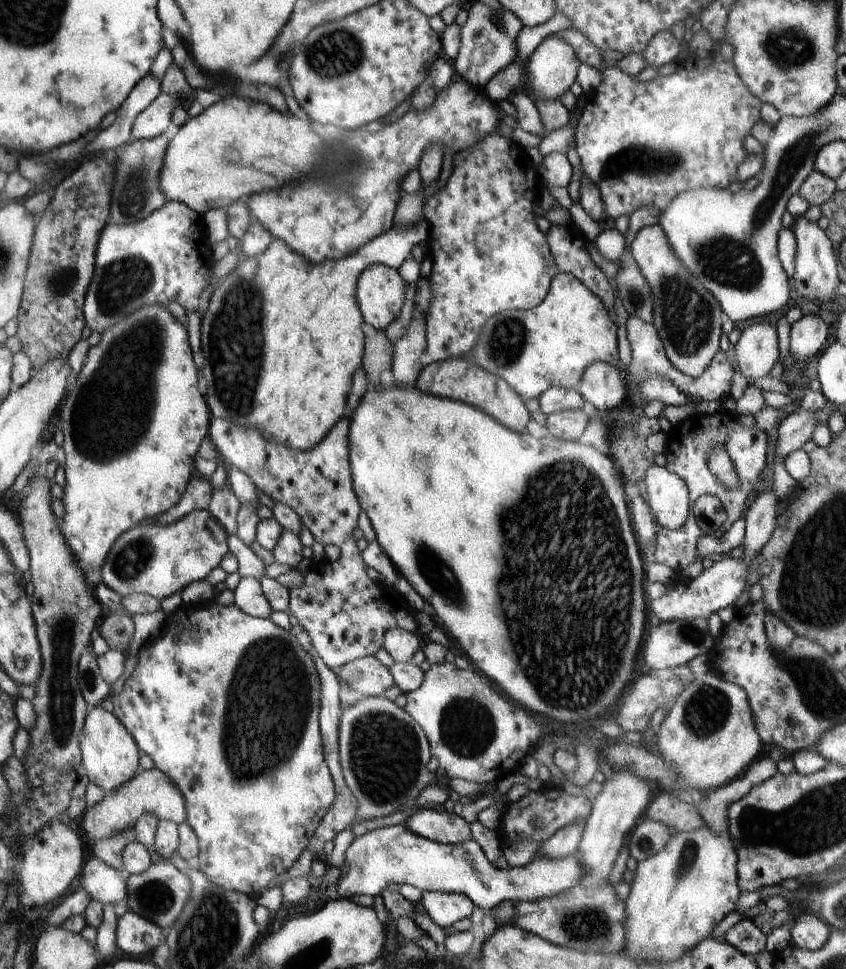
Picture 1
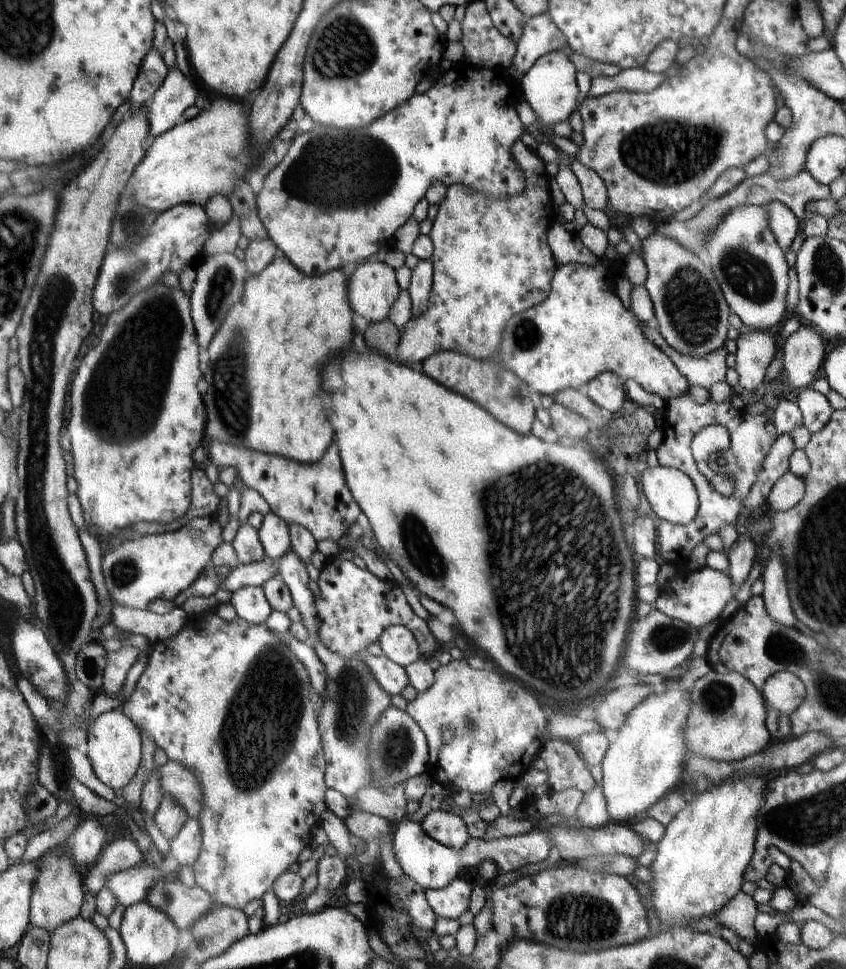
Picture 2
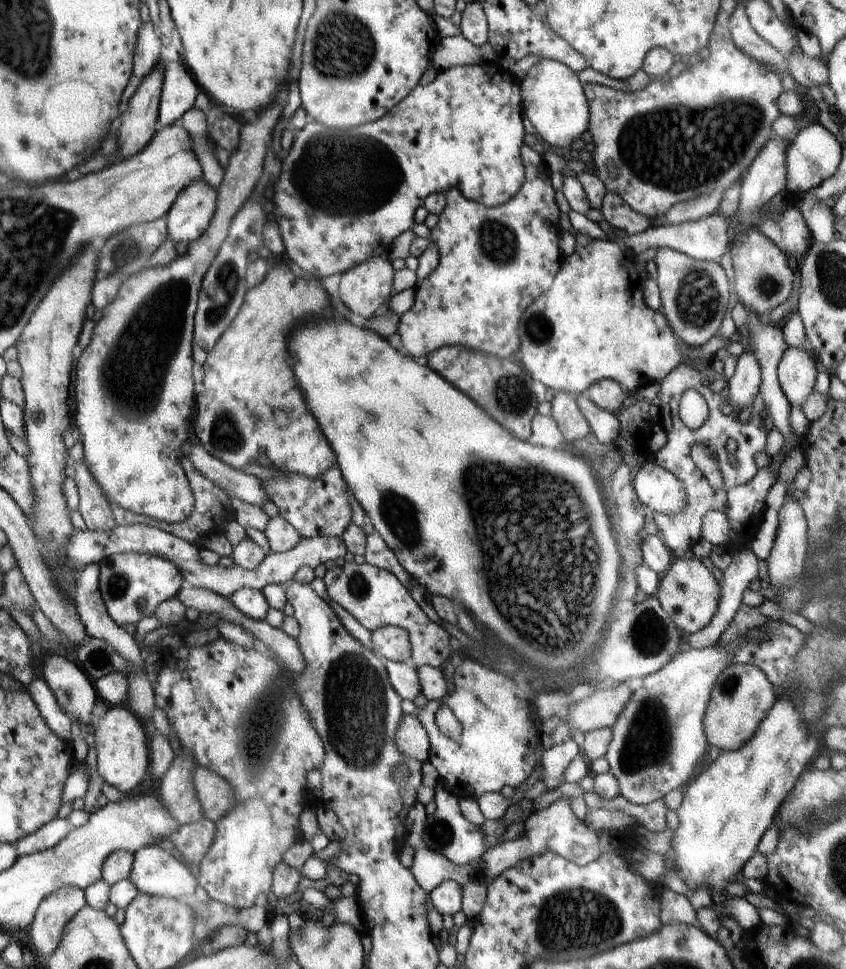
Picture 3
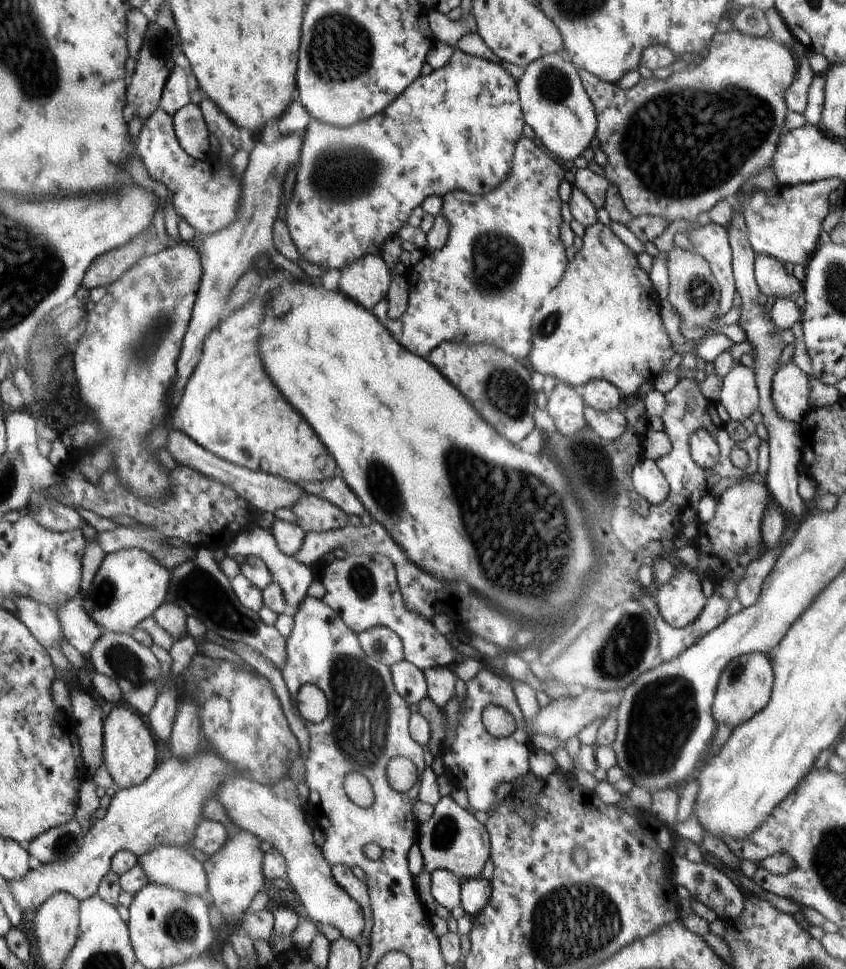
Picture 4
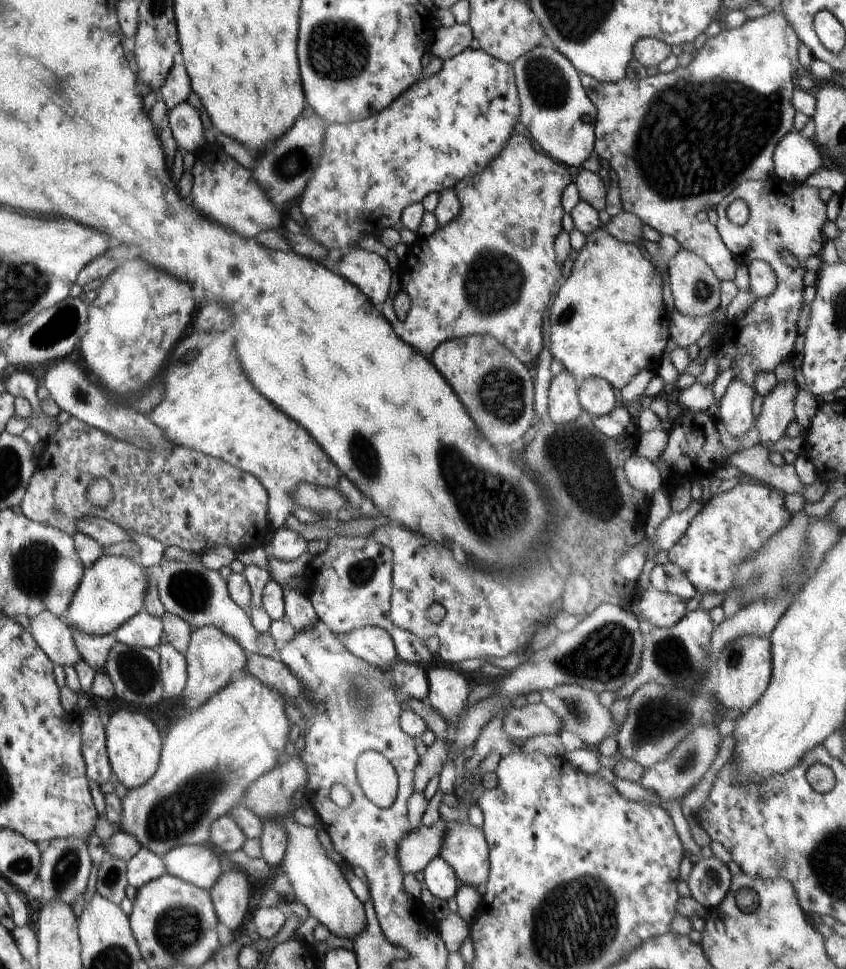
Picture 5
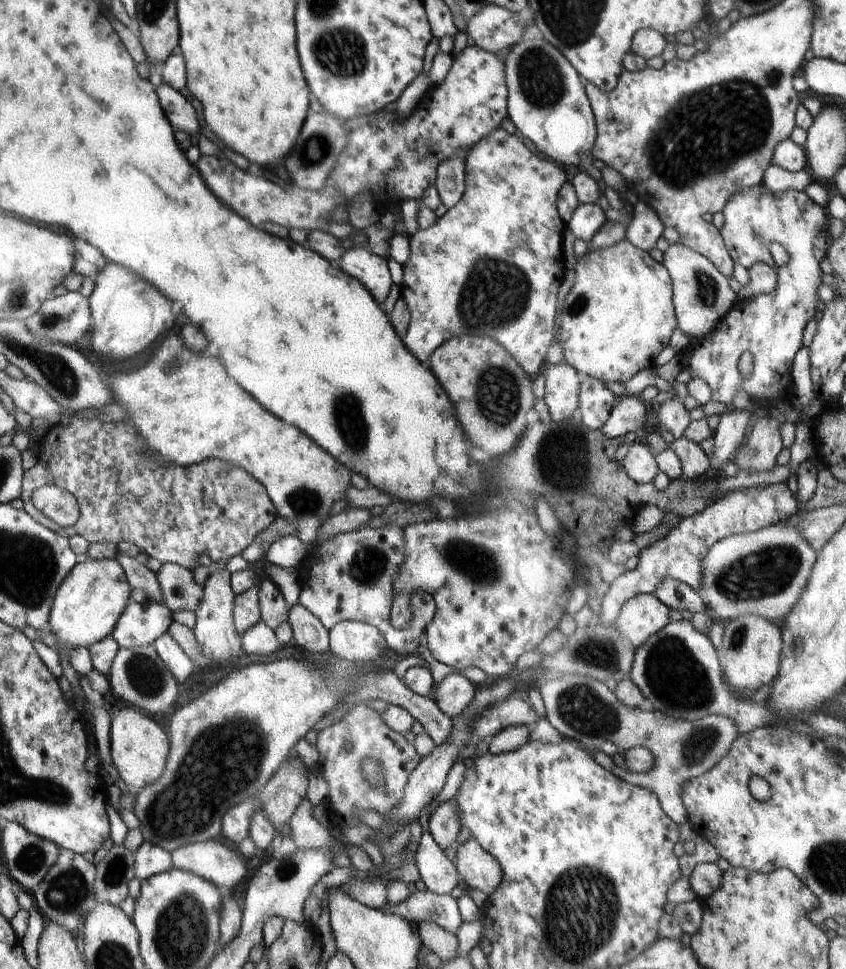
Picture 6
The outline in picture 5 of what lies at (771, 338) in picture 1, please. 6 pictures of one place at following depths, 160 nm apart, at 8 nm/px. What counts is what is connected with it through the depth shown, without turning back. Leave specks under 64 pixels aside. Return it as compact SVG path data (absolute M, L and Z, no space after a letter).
M734 378L719 407L719 419L728 433L736 438L744 436L755 426L756 418L752 413L752 401L755 390L745 384L740 378Z

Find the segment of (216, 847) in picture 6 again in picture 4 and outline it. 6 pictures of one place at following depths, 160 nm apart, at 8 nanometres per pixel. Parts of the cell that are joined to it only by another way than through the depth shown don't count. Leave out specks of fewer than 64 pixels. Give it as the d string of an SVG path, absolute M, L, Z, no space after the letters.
M160 845L158 848L137 857L137 862L145 872L150 884L164 885L189 895L209 898L207 876L203 864L193 858L190 851L172 845Z

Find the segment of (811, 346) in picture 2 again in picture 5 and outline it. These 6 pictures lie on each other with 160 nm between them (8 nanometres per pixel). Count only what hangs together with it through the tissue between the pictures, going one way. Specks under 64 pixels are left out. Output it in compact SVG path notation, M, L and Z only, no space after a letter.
M778 382L774 389L764 397L762 412L756 418L755 426L759 432L760 444L771 450L772 446L786 434L788 425L795 420L794 400L798 385L796 382Z

